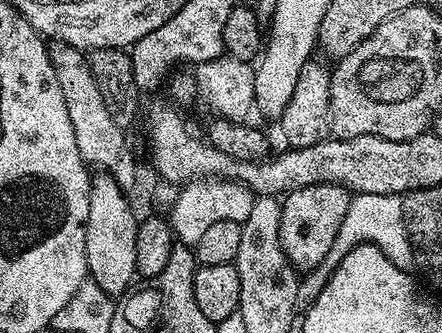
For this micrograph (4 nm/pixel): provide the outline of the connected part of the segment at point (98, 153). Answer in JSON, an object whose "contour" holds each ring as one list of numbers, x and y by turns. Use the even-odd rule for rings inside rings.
{"contour":[[56,42,50,43,48,50,51,66,55,66,55,78,59,78,59,87,63,89,63,103,67,106,67,115,71,117,79,154,90,169,113,176,120,188,132,189,132,184,137,180,137,164,125,141,127,132,117,125,115,118,111,118,107,102,103,102,103,94,99,94,99,86,95,86,95,74,91,74,88,55,75,46]]}

